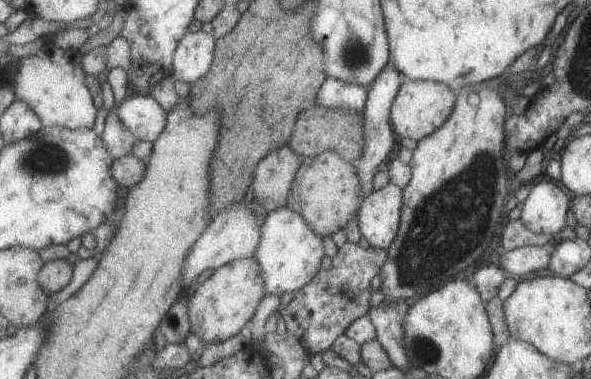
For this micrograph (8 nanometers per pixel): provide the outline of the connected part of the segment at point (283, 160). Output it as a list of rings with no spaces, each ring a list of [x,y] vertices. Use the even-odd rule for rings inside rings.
[[[290,145],[266,156],[258,166],[254,179],[254,196],[270,212],[287,207],[291,189],[304,159]]]

